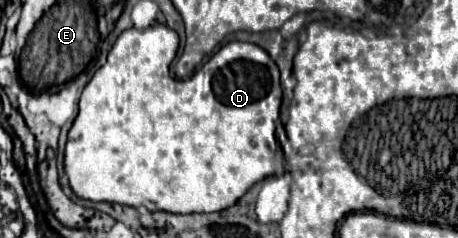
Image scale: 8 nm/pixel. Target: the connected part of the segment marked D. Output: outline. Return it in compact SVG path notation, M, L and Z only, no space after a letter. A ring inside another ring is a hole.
M156 24L146 30L124 30L116 44L112 46L108 54L108 62L96 70L92 80L86 84L82 98L80 98L80 112L68 132L68 142L66 142L66 158L64 158L64 168L66 176L70 180L70 186L76 196L92 200L92 202L114 202L114 204L124 204L124 206L146 206L150 212L154 210L164 210L164 212L178 212L178 214L192 214L192 212L218 212L228 206L232 206L252 184L268 178L268 176L280 176L284 172L283 164L274 164L276 154L281 149L274 135L276 122L279 120L280 107L282 102L282 86L280 86L280 72L276 62L268 56L268 52L256 44L250 42L228 42L224 44L214 56L207 60L196 74L188 80L172 78L170 76L170 62L174 60L178 50L178 34L168 28L166 24Z

